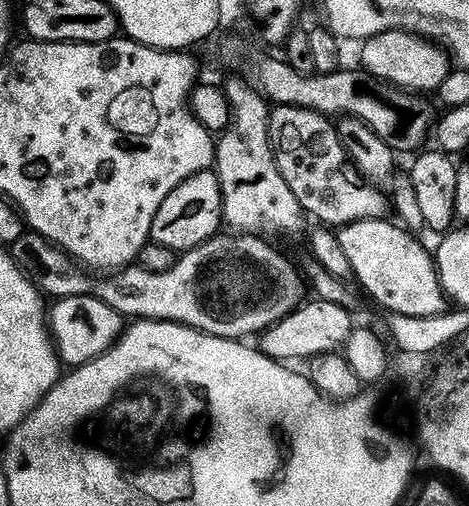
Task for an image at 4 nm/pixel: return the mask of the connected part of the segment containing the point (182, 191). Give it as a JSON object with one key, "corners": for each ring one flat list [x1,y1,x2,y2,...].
{"corners":[[213,169,200,170,186,177,162,200,151,222,151,241,175,252,183,252,215,235,222,224,222,192]]}

